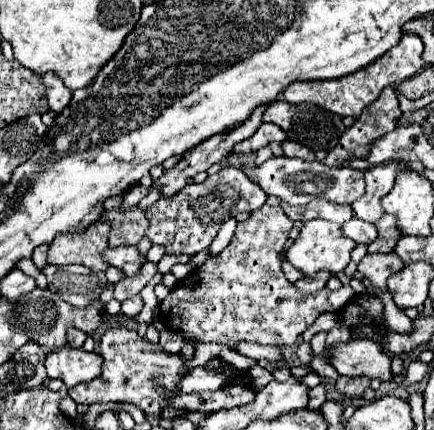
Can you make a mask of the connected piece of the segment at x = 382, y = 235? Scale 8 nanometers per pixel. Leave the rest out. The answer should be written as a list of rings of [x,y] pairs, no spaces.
[[[383,215],[381,221],[375,223],[377,225],[377,241],[373,241],[373,245],[367,247],[369,253],[389,253],[395,249],[397,245],[397,237],[399,237],[399,231],[397,231],[397,225],[395,225],[395,217],[393,215]]]

